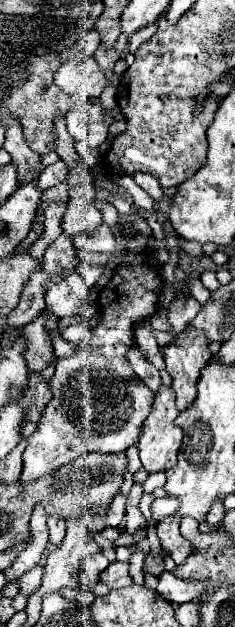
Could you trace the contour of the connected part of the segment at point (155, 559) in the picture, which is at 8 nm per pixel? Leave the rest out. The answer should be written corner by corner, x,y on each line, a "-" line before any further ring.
161,548
159,554
147,554
145,556
145,566
143,566
143,572
145,574
153,574
153,576
161,576
165,572
165,562
163,558
169,556
169,552
165,548

